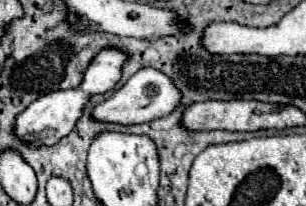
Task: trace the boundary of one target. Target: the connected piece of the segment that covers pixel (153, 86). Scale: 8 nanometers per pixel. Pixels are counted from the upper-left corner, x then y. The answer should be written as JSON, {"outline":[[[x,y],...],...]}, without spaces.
{"outline":[[[142,68],[118,92],[114,92],[108,100],[100,102],[94,108],[94,118],[98,118],[98,122],[112,122],[112,124],[132,126],[132,124],[150,122],[150,120],[156,120],[160,116],[170,114],[178,106],[178,102],[180,102],[180,92],[170,82],[168,76],[164,76],[156,68]]]}

